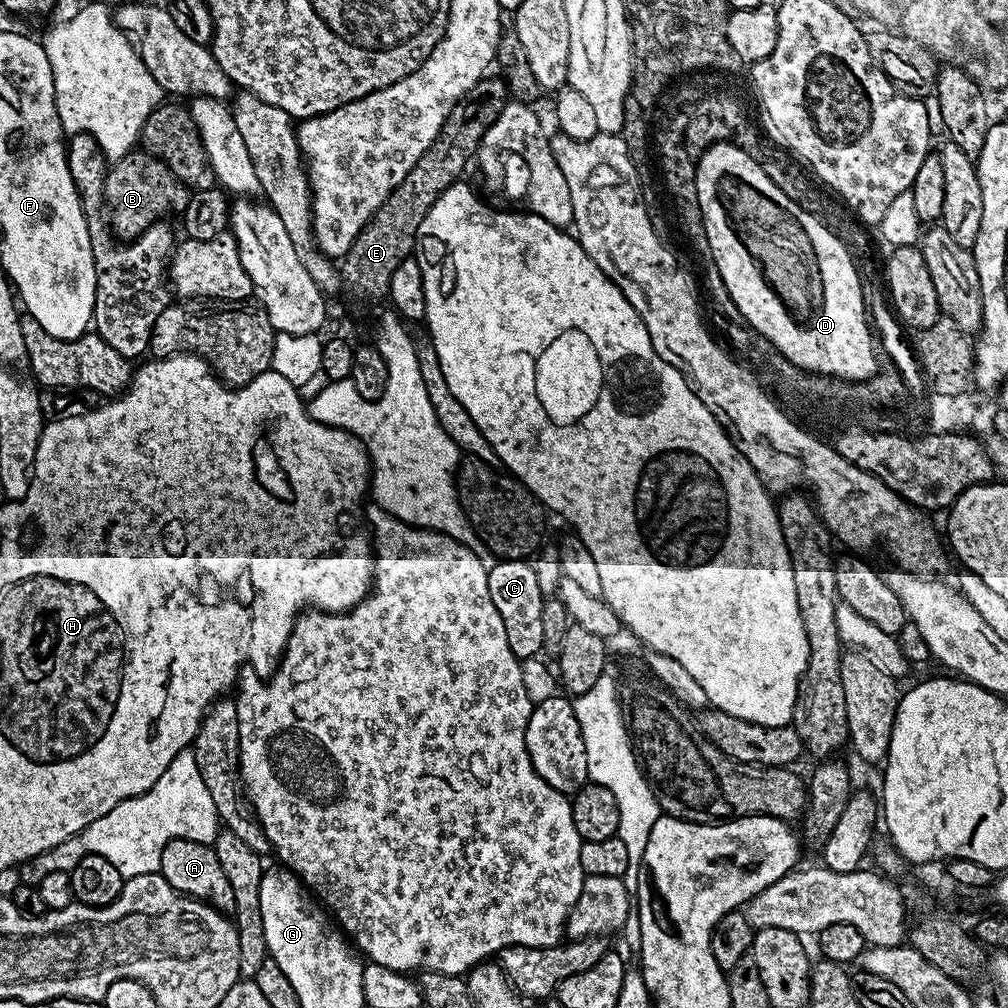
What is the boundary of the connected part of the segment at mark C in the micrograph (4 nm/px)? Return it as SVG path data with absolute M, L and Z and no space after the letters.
M527 559L500 560L488 568L488 585L490 598L502 614L502 626L506 626L506 638L510 642L510 650L521 660L529 660L532 656L540 656L544 652L542 642L542 606L545 596L538 586L538 574L535 567Z

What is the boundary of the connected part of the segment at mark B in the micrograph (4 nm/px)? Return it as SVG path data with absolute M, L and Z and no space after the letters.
M143 150L127 152L115 161L104 174L106 220L121 241L131 242L141 236L151 224L167 221L167 216L182 214L192 192L166 166L159 156Z

